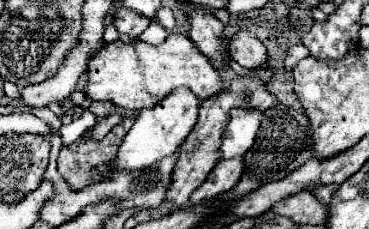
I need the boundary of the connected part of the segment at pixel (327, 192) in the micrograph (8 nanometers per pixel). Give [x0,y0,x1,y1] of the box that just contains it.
[310,185,339,205]

